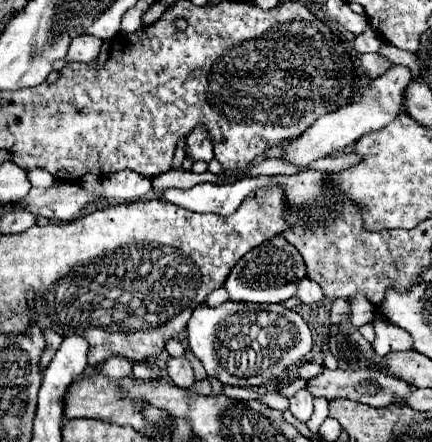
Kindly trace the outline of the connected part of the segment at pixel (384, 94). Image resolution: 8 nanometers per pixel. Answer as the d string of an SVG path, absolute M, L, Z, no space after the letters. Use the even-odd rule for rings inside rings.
M393 66L387 74L379 76L373 82L371 88L365 90L365 94L361 96L359 102L349 102L343 110L335 110L331 114L325 114L325 116L317 118L315 124L305 134L301 134L299 138L295 138L285 148L285 152L281 154L281 160L287 162L287 164L293 164L297 168L305 168L313 160L319 160L319 158L325 158L325 156L331 156L331 154L337 154L337 152L349 148L363 134L385 128L387 124L391 124L399 116L399 112L403 108L405 90L407 90L407 86L409 86L411 80L413 80L413 76L411 76L411 72L407 68Z

